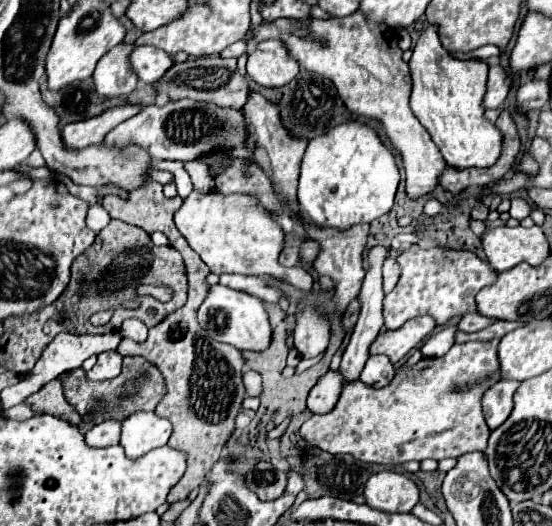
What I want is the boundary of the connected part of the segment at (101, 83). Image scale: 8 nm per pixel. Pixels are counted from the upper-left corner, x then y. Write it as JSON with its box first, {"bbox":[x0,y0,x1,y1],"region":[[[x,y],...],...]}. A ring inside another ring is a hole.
{"bbox":[93,42,137,98],"region":[[[121,42],[111,48],[97,64],[93,80],[95,90],[105,98],[125,96],[137,88],[137,74],[131,68],[131,50],[135,50],[133,42]]]}

